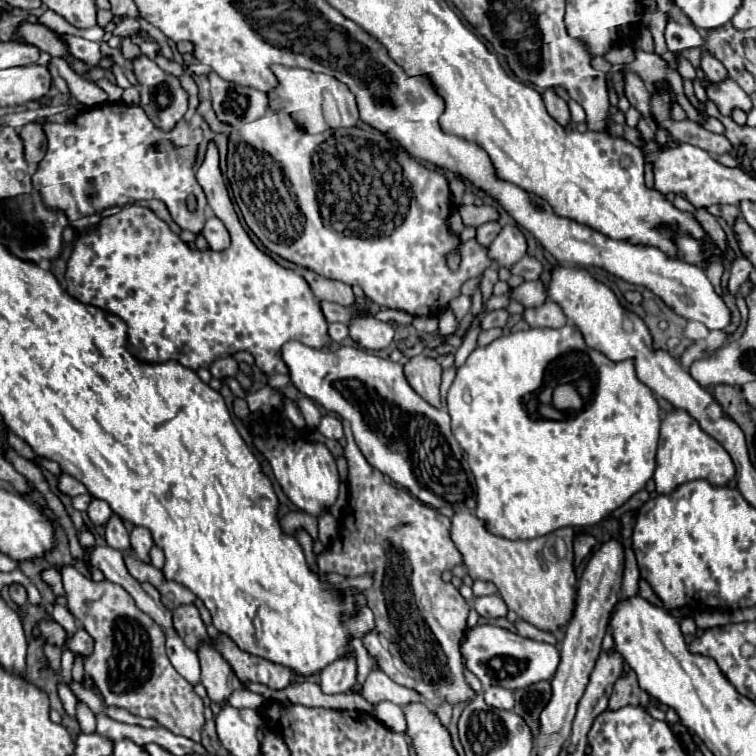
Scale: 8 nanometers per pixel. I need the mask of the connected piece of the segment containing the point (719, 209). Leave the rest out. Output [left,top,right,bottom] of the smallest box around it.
[708,206,738,226]

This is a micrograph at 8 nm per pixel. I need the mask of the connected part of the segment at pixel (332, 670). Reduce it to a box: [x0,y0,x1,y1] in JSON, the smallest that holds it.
[320,658,356,694]

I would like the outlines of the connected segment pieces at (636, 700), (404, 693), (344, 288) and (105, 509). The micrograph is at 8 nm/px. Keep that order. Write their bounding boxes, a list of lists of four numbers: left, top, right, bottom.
[[608,670,650,710],[362,670,424,706],[302,270,354,306],[88,500,112,526]]

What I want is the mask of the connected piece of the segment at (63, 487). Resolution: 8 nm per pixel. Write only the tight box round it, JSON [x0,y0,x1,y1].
[58,474,86,498]

